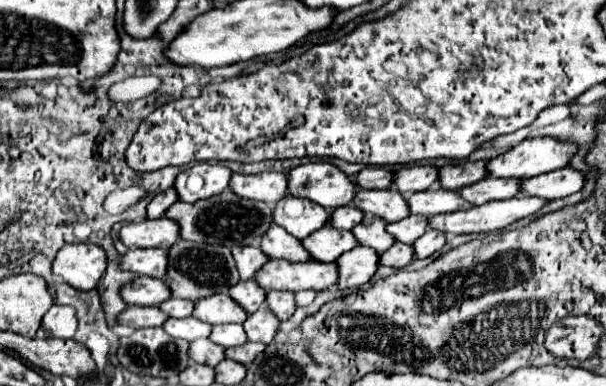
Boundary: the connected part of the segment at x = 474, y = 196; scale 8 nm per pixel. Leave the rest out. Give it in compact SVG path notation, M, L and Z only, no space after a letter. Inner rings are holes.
M485 177L479 183L459 189L459 195L471 205L483 205L483 203L495 201L495 199L511 199L511 197L519 195L519 181Z

